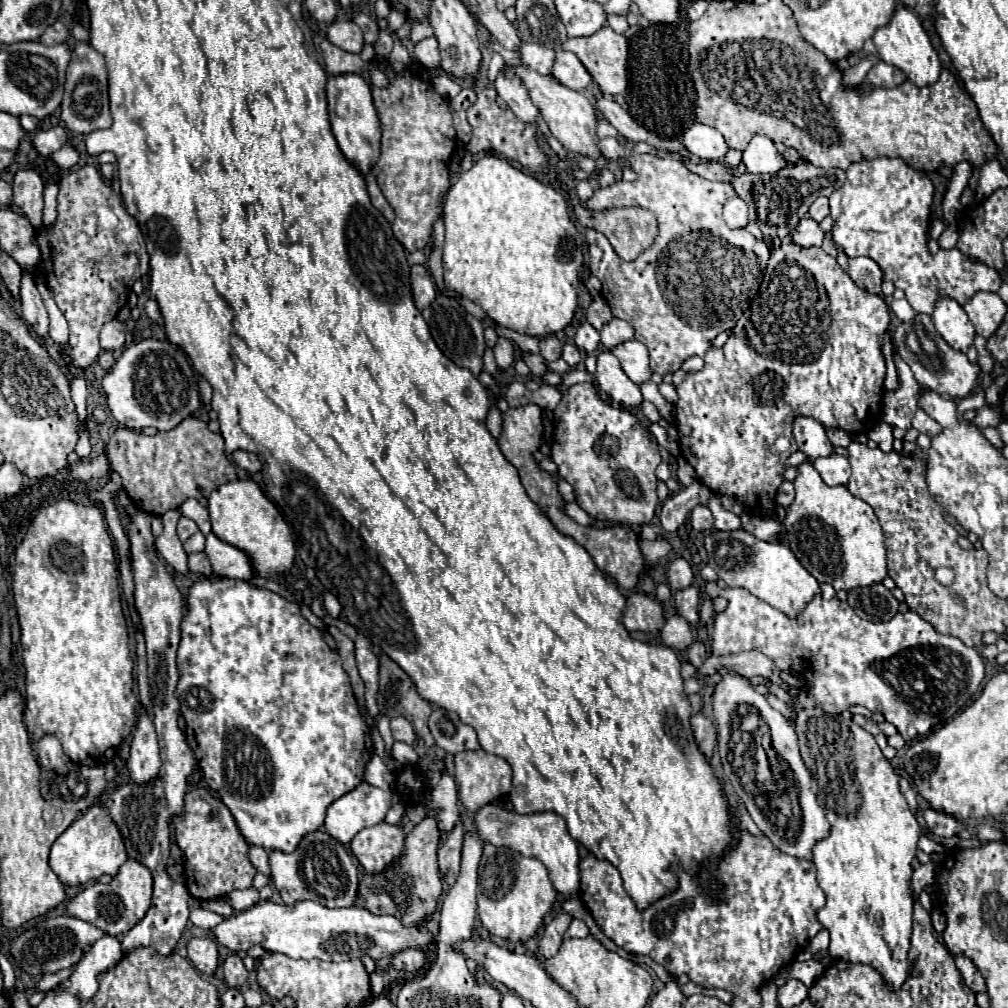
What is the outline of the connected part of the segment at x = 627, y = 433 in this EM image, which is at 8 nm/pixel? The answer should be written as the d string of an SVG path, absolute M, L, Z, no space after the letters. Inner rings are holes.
M587 382L575 384L563 392L563 398L555 410L555 420L557 426L551 446L551 460L559 466L559 476L575 488L577 504L597 520L609 520L619 524L625 522L633 528L649 524L659 504L655 468L661 464L661 454L657 442L653 442L647 428L641 426L631 412L611 408L607 402L599 400L595 388Z

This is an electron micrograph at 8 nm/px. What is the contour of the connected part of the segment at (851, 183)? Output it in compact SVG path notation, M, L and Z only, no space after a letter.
M875 158L875 160L859 160L847 168L845 184L829 196L831 202L831 218L833 218L833 240L837 246L845 250L849 258L869 256L873 258L881 270L885 272L885 280L891 280L897 288L905 290L905 298L913 306L913 310L931 314L933 302L937 294L945 290L951 298L965 304L977 290L993 290L997 292L1001 286L1001 276L979 262L971 262L959 250L939 250L935 256L927 252L927 228L929 214L933 204L935 186L927 172L909 166L903 158Z

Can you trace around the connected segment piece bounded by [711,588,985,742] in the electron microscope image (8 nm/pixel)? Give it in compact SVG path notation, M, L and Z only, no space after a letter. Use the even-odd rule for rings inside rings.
M725 588L723 598L727 598L729 604L713 620L711 652L715 656L757 650L773 660L779 670L791 670L801 676L813 698L817 694L815 704L825 712L841 714L847 710L847 704L861 704L871 712L881 712L887 722L897 726L907 742L915 742L915 738L933 732L937 724L941 724L941 718L953 718L963 708L963 702L973 698L985 676L983 658L975 648L965 646L959 638L939 634L915 612L899 612L889 622L869 622L859 618L847 602L839 598L825 600L817 594L803 612L789 618L781 610L771 608L767 602L749 594L745 588ZM919 682L923 682L921 690L915 688Z

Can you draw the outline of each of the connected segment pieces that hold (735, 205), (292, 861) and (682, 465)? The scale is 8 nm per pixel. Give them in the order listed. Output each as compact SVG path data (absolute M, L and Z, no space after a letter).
M739 196L731 198L729 202L725 202L723 218L725 218L729 228L745 228L747 222L749 222L747 220L747 206L745 206L745 202Z
M317 830L307 834L291 854L273 850L269 854L269 864L273 872L271 880L285 904L295 904L299 900L313 900L327 908L349 908L355 904L359 886L357 866L353 866L353 860L343 844L331 838L327 832Z
M683 456L677 458L677 466L679 466L679 470L677 470L677 480L679 480L681 486L689 486L689 484L693 484L693 482L697 480L693 466L691 466Z

